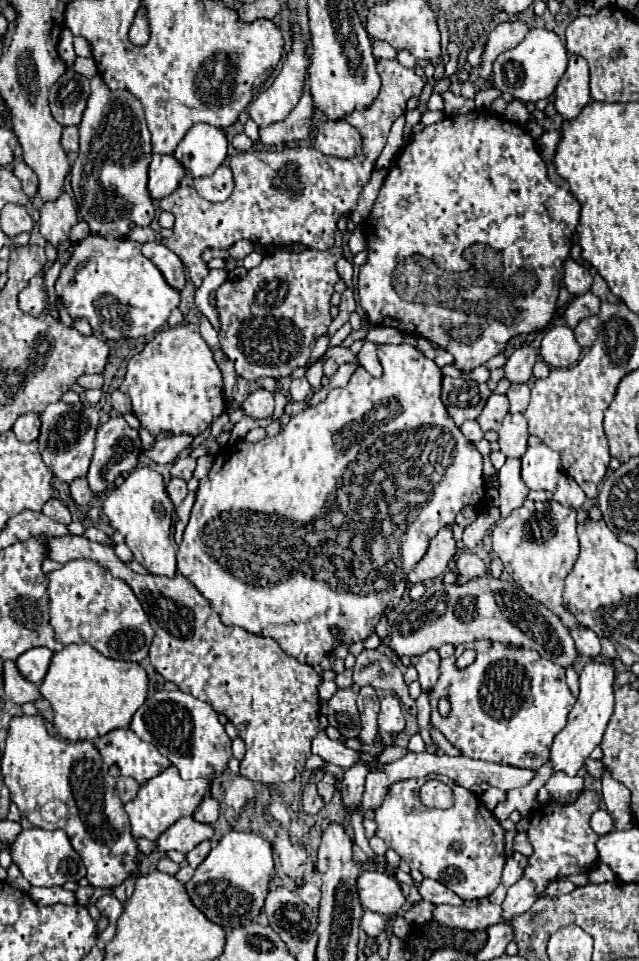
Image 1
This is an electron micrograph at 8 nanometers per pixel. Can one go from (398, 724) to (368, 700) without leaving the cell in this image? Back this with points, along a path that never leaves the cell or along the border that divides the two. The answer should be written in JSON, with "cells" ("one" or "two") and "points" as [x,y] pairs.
{"cells":"two","points":[[379,731],[378,717],[380,712],[381,696]]}

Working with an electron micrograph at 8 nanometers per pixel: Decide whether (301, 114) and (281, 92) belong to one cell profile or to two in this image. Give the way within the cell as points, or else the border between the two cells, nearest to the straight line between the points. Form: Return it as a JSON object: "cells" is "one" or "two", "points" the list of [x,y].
{"cells":"two","points":[[260,127],[285,120],[289,112],[297,106],[304,93]]}

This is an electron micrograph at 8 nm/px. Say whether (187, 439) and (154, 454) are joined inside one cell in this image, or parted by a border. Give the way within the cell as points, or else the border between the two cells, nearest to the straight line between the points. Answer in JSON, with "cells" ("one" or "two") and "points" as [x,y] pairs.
{"cells":"one","points":[[158,458]]}

